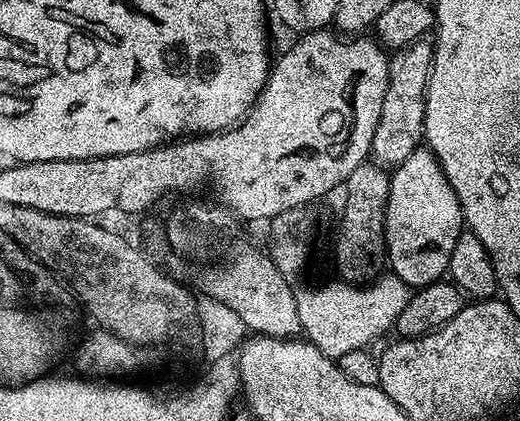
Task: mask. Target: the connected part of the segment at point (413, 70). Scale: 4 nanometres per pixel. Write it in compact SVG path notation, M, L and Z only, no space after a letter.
M417 41L398 49L389 61L388 90L383 98L380 122L372 142L374 161L389 168L397 167L422 145L425 134L425 90L433 67L433 48L428 41Z

